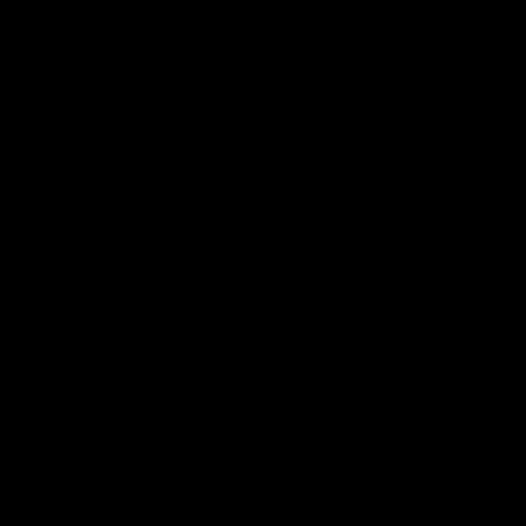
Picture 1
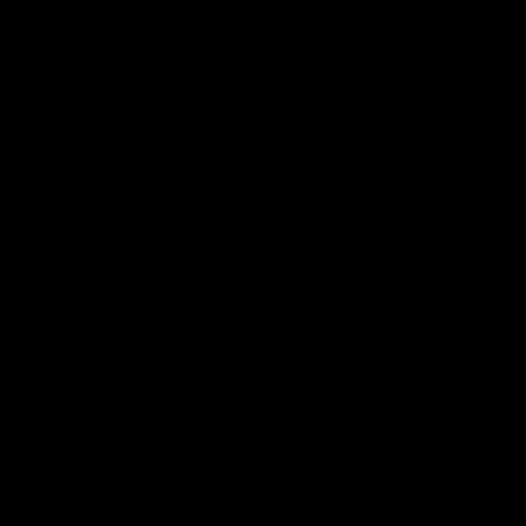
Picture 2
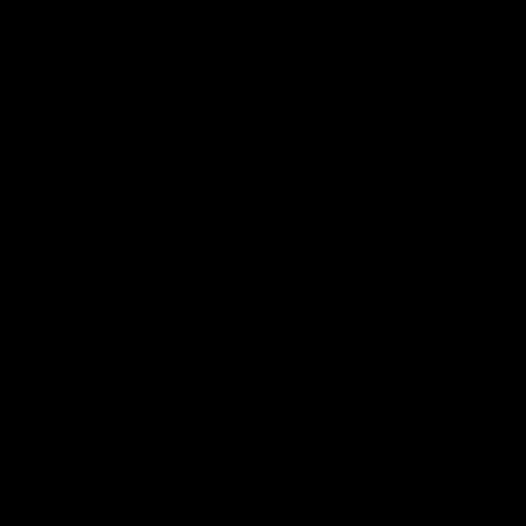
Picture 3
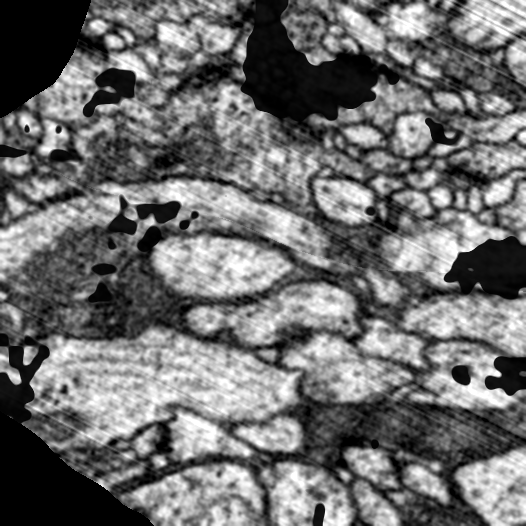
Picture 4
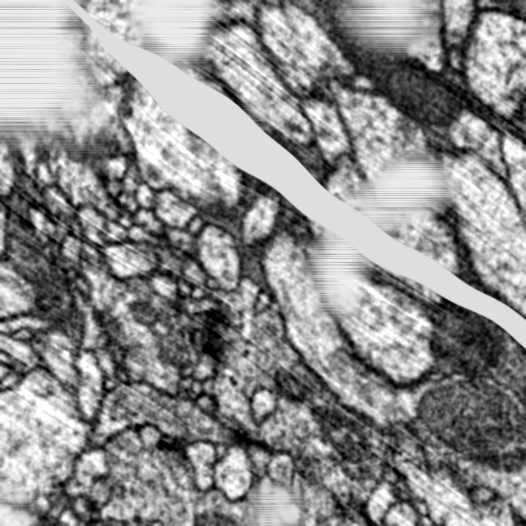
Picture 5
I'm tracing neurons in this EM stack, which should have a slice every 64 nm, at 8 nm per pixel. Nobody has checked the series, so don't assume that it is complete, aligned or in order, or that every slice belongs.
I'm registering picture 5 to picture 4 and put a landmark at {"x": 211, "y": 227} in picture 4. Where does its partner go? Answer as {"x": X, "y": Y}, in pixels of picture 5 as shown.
{"x": 351, "y": 353}

